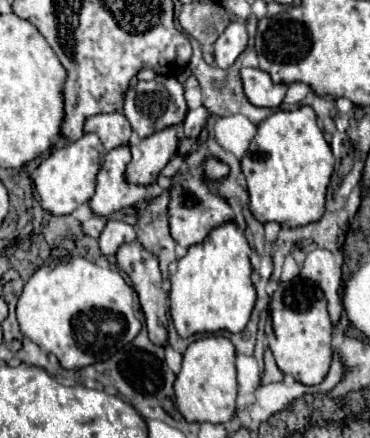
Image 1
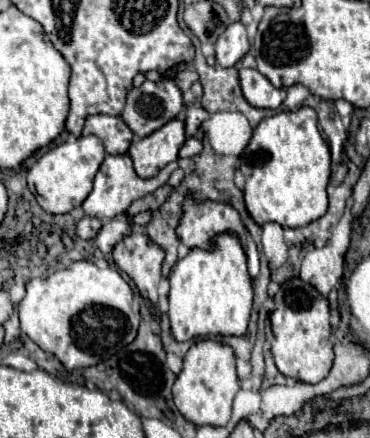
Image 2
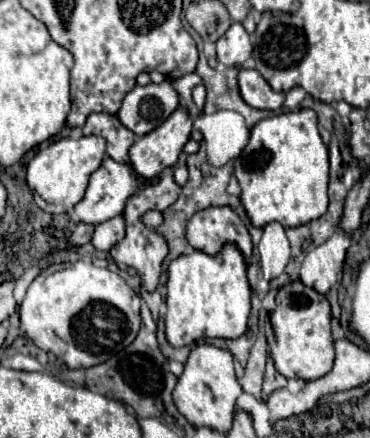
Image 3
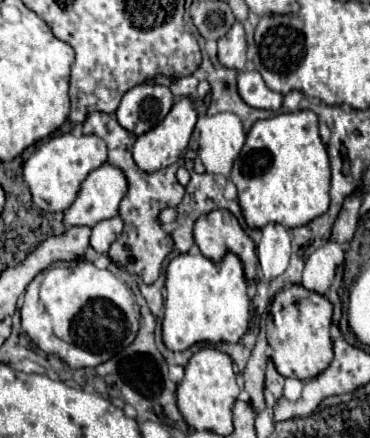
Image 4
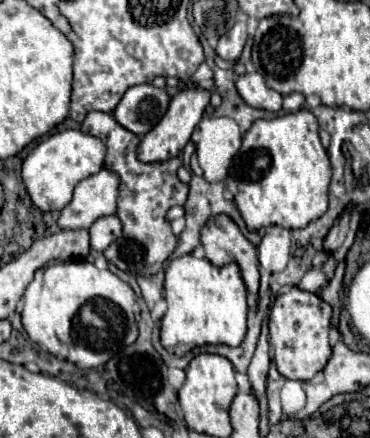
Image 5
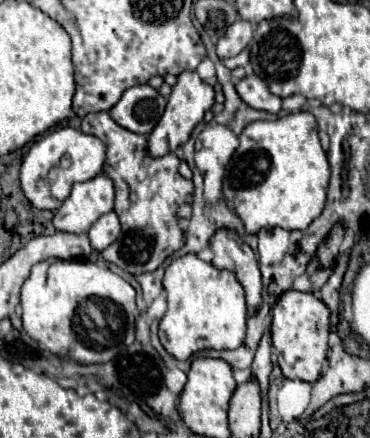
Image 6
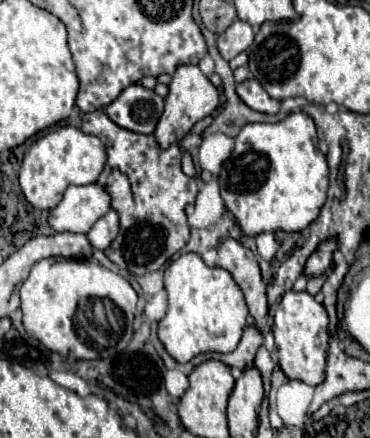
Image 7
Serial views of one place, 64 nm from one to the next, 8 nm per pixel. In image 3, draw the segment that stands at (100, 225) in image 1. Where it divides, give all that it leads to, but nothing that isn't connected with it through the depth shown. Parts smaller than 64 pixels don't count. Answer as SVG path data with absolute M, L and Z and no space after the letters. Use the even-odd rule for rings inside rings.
M76 224L70 232L70 244L72 246L84 246L90 242L92 238L92 232L94 232L94 226L92 224Z

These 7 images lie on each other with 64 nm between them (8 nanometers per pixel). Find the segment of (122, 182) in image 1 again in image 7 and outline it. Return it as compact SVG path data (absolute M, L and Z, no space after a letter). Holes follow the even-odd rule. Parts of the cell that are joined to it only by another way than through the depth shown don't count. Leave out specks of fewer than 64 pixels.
M98 184L70 186L60 204L50 210L48 224L56 232L86 234L94 222L110 210L110 196Z

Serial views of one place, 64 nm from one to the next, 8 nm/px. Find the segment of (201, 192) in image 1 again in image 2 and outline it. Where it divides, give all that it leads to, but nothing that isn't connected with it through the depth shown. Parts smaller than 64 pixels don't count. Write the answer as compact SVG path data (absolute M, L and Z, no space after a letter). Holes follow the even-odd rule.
M192 198L184 200L184 214L178 224L178 236L188 248L210 250L214 238L220 234L234 234L240 238L246 250L246 228L240 214L230 204L220 202L196 202Z

